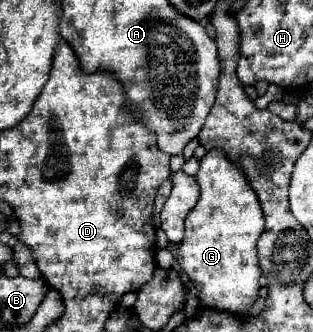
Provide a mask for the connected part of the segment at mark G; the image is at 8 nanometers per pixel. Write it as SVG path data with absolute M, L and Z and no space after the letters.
M219 148L207 150L195 178L201 186L201 198L185 218L185 238L177 250L177 260L183 272L199 284L199 298L205 306L247 316L247 310L261 288L255 244L265 228L263 210L255 190L247 184L247 176L243 176L239 162L233 162Z

